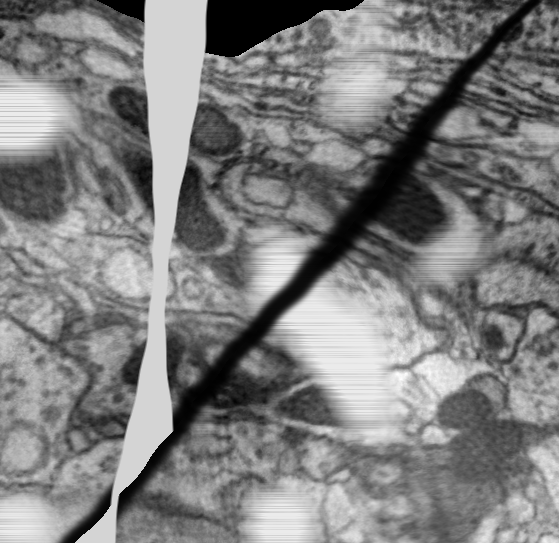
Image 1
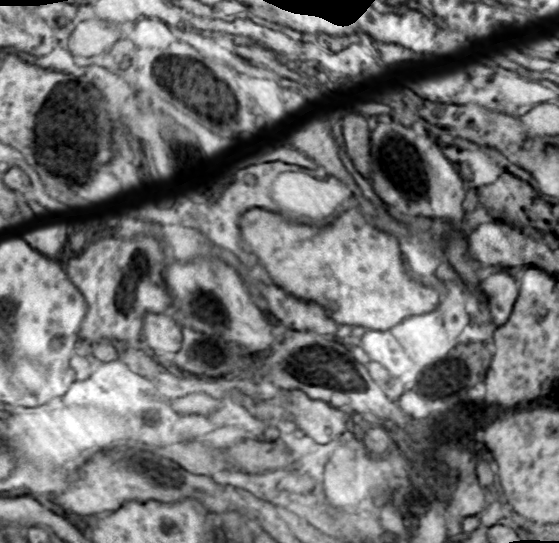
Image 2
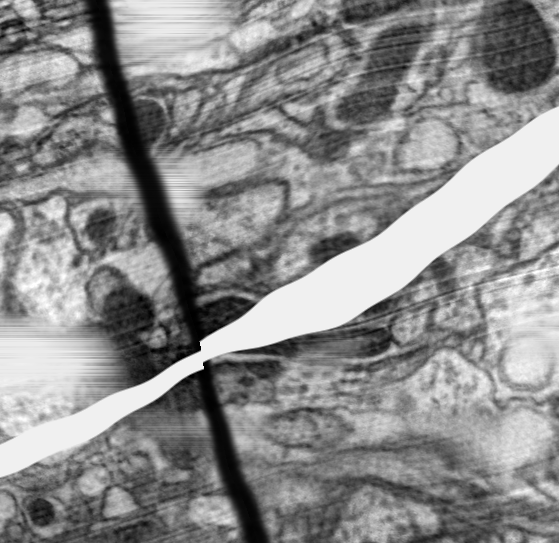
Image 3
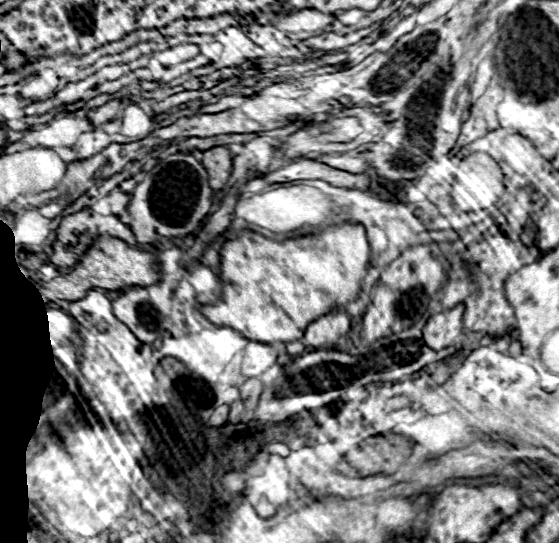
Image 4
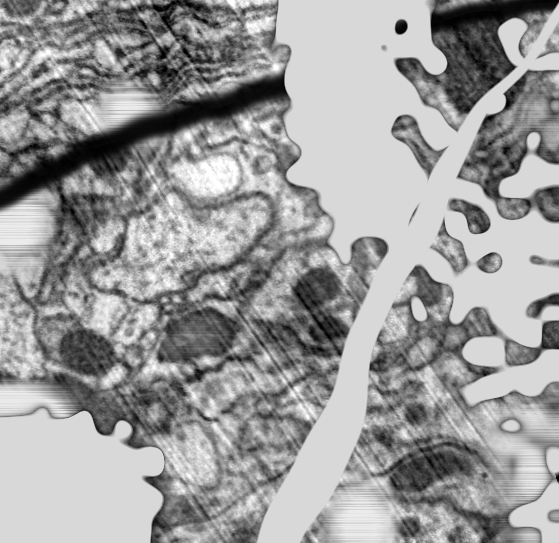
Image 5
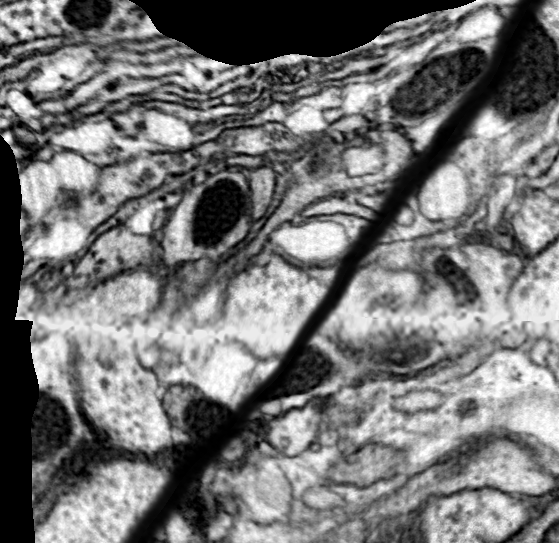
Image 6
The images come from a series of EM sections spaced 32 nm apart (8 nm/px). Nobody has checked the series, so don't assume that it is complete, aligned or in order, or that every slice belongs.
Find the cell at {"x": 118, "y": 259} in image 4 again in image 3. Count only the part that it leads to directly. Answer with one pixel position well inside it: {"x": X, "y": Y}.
{"x": 98, "y": 170}

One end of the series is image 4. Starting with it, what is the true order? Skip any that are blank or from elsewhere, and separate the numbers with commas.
4, 3, 1, 6, 2, 5

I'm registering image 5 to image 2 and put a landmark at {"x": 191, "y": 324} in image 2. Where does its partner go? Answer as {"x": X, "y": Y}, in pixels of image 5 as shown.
{"x": 342, "y": 301}

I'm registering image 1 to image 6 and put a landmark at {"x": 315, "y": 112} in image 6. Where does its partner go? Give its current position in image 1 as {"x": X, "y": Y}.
{"x": 322, "y": 144}

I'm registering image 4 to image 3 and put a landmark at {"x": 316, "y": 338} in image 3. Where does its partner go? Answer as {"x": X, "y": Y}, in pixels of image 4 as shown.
{"x": 365, "y": 360}

